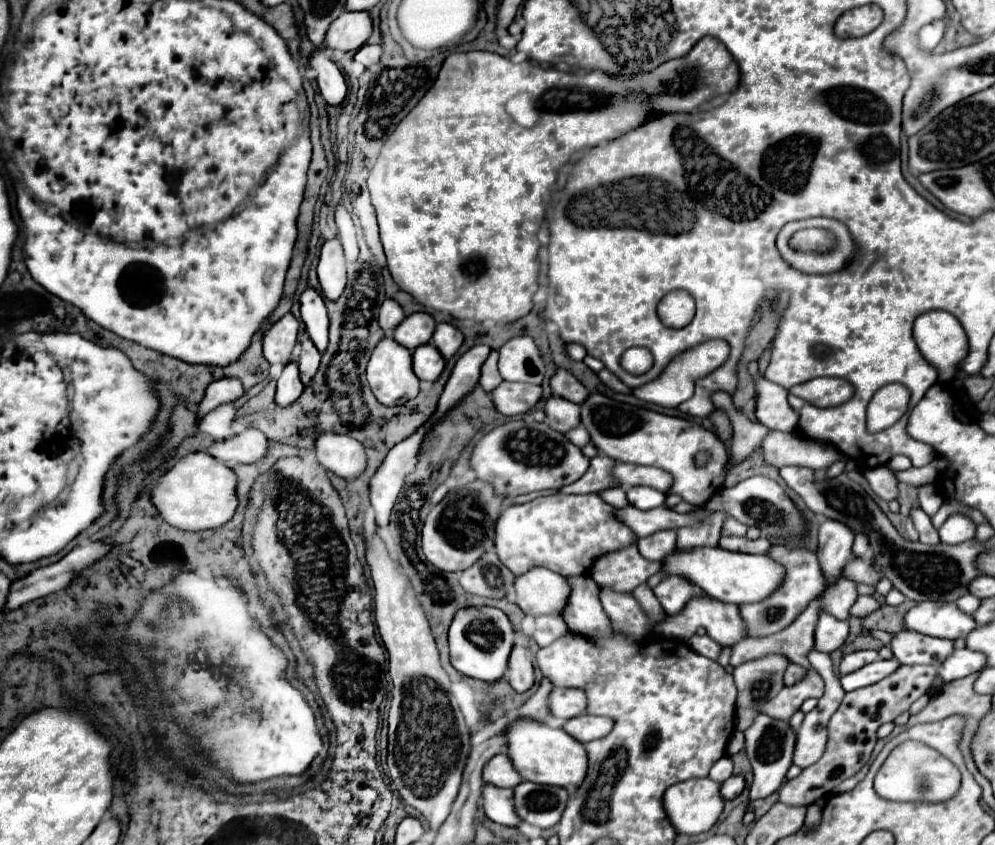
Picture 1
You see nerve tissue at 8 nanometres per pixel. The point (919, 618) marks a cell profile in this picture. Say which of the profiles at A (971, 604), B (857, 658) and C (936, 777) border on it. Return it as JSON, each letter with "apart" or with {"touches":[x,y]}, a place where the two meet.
{"A":{"touches":[961,610]},"B":"apart","C":"apart"}

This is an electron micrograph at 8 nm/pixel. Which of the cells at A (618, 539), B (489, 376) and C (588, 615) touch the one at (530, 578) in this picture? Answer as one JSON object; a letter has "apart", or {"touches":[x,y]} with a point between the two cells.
{"A":{"touches":[546,568]},"B":"apart","C":{"touches":[567,596]}}

